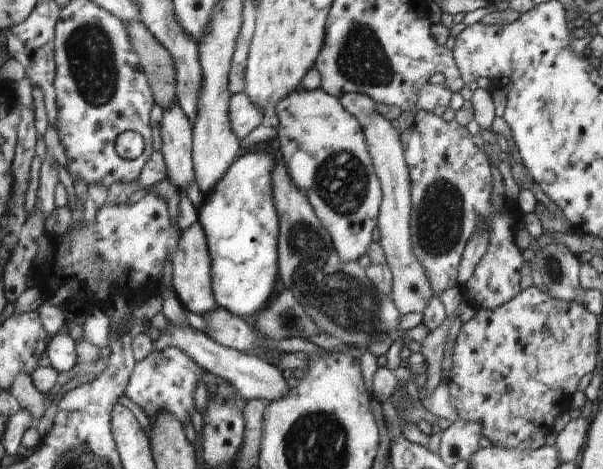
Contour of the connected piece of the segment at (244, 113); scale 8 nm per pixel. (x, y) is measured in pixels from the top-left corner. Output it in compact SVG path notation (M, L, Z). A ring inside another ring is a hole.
M245 92L233 94L230 97L228 116L233 133L240 139L245 139L255 127L264 124L267 113L258 110Z

